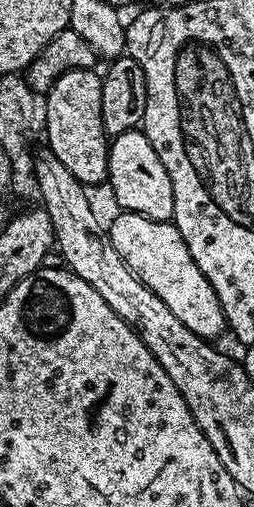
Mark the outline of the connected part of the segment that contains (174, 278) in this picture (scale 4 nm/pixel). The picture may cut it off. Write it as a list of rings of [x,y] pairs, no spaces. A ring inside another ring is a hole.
[[[122,211],[108,230],[112,246],[116,247],[116,251],[120,253],[120,257],[131,272],[164,301],[165,306],[172,311],[173,315],[176,315],[176,318],[180,319],[180,322],[184,323],[185,327],[188,327],[189,331],[205,339],[214,339],[212,337],[218,337],[222,332],[224,334],[227,332],[226,316],[216,299],[216,291],[212,287],[212,283],[208,283],[208,279],[204,279],[204,271],[200,271],[200,267],[196,267],[196,263],[175,225],[168,221],[153,221],[144,215]]]

